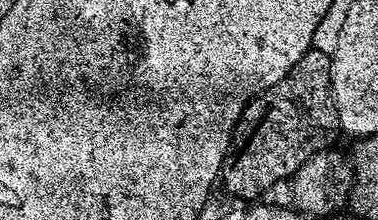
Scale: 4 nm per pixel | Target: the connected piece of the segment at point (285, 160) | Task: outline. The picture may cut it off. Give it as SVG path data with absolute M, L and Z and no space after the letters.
M310 49L307 53L303 53L303 57L299 57L299 61L295 61L295 65L287 74L279 81L275 81L275 85L271 85L271 89L261 92L255 98L249 100L249 104L243 109L243 113L237 122L237 128L233 130L233 140L229 143L229 151L225 155L225 160L221 166L219 176L220 186L225 186L225 191L229 195L234 195L237 201L257 201L270 185L275 185L275 181L283 181L289 179L299 169L299 165L303 165L303 161L307 161L307 157L311 157L320 151L328 151L334 146L333 143L339 136L339 128L337 125L337 110L335 109L335 101L331 93L331 56L327 53L319 53Z

